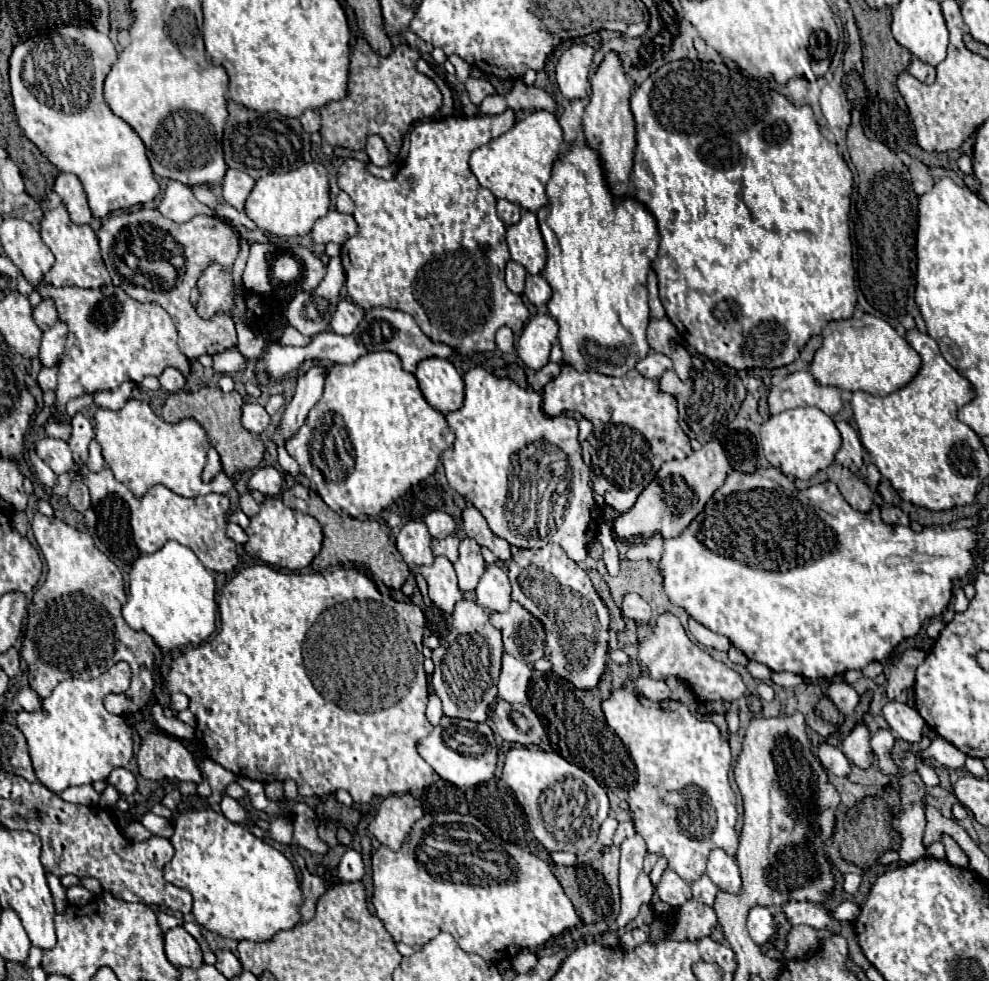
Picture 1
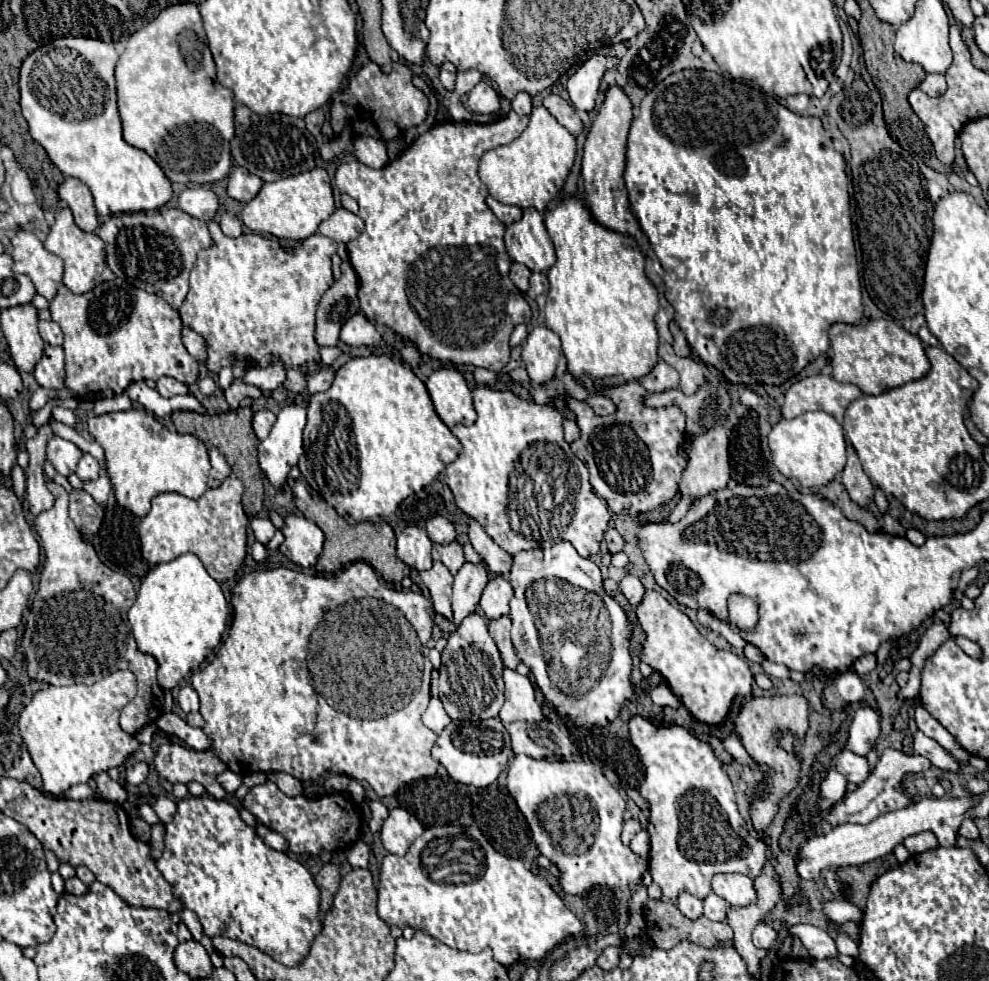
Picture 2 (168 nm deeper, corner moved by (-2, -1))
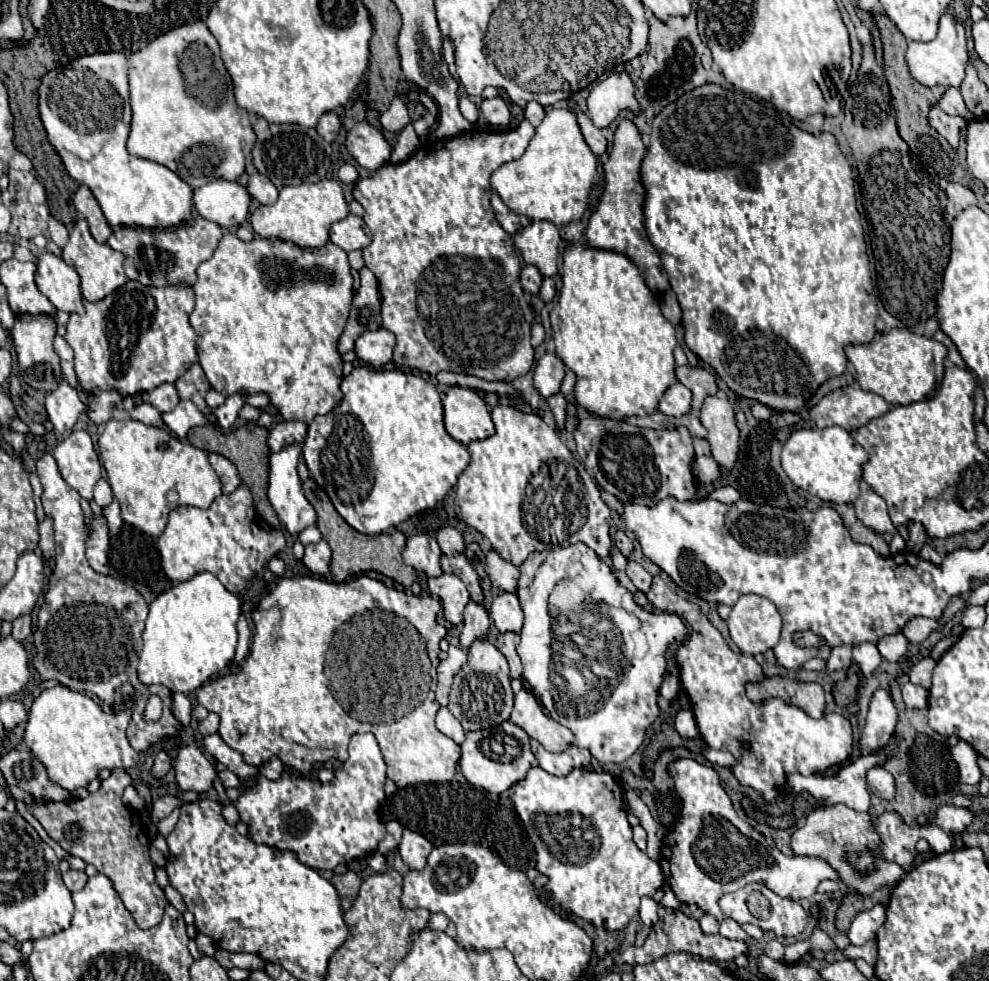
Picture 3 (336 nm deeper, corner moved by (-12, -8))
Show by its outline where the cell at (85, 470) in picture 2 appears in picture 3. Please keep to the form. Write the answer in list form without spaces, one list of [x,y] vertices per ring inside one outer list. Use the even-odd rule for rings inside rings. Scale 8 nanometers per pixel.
[[[100,478],[98,482],[96,482],[96,486],[94,486],[94,500],[96,500],[96,504],[98,506],[106,506],[106,504],[110,504],[112,502],[112,488],[110,488],[110,484],[108,484],[108,480],[106,478]]]

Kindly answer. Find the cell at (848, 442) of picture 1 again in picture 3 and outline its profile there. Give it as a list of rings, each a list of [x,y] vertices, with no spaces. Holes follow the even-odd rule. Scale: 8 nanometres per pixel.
[[[860,480],[860,496],[854,502],[854,508],[858,512],[858,518],[876,532],[896,532],[896,528],[890,522],[886,502],[864,482]]]

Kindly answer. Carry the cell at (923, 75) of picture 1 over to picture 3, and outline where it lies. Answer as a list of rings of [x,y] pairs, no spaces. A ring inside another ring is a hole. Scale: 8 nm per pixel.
[[[952,86],[946,88],[946,92],[944,92],[944,96],[940,98],[938,106],[940,106],[946,114],[952,114],[952,116],[958,114],[958,116],[970,118],[970,112],[968,112],[968,108],[966,108],[966,104],[964,104],[958,88],[952,88]]]

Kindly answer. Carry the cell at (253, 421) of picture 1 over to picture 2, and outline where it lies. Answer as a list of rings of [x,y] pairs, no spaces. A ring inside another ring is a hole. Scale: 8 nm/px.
[[[258,411],[256,415],[254,415],[254,433],[256,433],[256,437],[260,439],[260,441],[264,441],[266,437],[268,437],[268,433],[270,433],[270,429],[272,429],[272,425],[274,425],[274,421],[276,421],[276,415],[272,413],[272,411]]]

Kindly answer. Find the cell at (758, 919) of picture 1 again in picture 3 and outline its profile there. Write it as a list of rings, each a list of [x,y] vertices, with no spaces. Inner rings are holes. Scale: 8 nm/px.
[[[776,938],[770,940],[764,950],[766,950],[766,956],[770,956],[772,960],[782,960],[782,956],[784,956],[784,944]]]

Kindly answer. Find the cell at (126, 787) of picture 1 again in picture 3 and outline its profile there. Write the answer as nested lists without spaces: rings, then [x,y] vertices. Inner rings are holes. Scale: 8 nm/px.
[[[158,752],[156,760],[154,760],[154,766],[152,766],[152,776],[154,778],[162,778],[166,776],[166,772],[170,770],[170,758],[166,752]]]

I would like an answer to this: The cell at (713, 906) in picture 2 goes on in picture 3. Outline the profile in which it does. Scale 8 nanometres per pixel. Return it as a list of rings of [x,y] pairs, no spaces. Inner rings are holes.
[[[724,918],[722,924],[720,924],[720,934],[726,936],[726,938],[732,938],[732,940],[748,940],[748,934],[742,930],[742,926],[732,920],[732,918]]]

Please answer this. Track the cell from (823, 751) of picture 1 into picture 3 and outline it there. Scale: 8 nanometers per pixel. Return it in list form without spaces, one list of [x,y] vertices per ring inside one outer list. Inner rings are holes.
[[[874,766],[866,772],[866,782],[868,788],[878,796],[890,800],[894,796],[894,778],[880,766]]]

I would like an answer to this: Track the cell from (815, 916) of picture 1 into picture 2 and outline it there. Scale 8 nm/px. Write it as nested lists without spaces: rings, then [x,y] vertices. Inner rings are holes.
[[[836,925],[836,929],[838,929],[838,939],[836,939],[838,951],[844,953],[844,955],[850,955],[852,959],[856,959],[856,957],[858,957],[858,947],[856,947],[856,943],[854,943],[846,933],[840,931],[840,925]]]

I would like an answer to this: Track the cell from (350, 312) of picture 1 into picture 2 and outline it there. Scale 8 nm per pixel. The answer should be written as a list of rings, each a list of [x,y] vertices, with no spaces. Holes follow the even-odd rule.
[[[356,313],[350,321],[344,323],[340,331],[340,341],[348,347],[378,347],[382,335],[362,313]]]

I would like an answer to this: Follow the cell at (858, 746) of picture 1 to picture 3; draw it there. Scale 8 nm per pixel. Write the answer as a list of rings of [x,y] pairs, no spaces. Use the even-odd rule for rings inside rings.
[[[876,690],[870,702],[870,712],[862,728],[860,748],[864,752],[874,752],[882,748],[894,736],[896,722],[898,722],[898,714],[892,704],[892,698],[888,696],[886,690]]]

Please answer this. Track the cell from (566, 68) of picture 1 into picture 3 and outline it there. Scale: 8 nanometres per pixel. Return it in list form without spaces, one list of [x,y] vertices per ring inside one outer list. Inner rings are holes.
[[[610,72],[588,94],[588,116],[598,128],[606,128],[626,108],[638,108],[634,84],[626,72]]]

